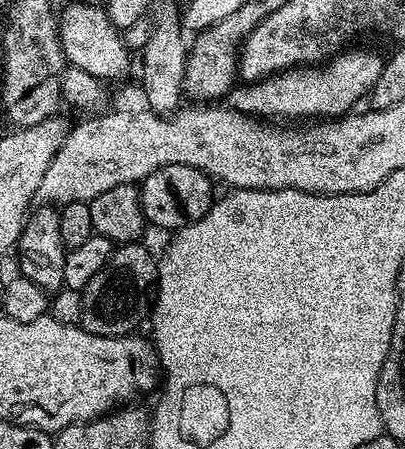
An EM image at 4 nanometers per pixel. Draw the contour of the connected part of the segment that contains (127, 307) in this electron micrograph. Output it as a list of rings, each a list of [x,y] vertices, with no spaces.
[[[122,243],[111,252],[108,263],[81,290],[82,294],[82,319],[81,326],[87,329],[92,335],[101,337],[124,337],[135,332],[134,329],[142,321],[142,316],[147,316],[148,310],[152,305],[152,294],[156,289],[158,280],[158,261],[148,250],[142,246],[142,243]]]

